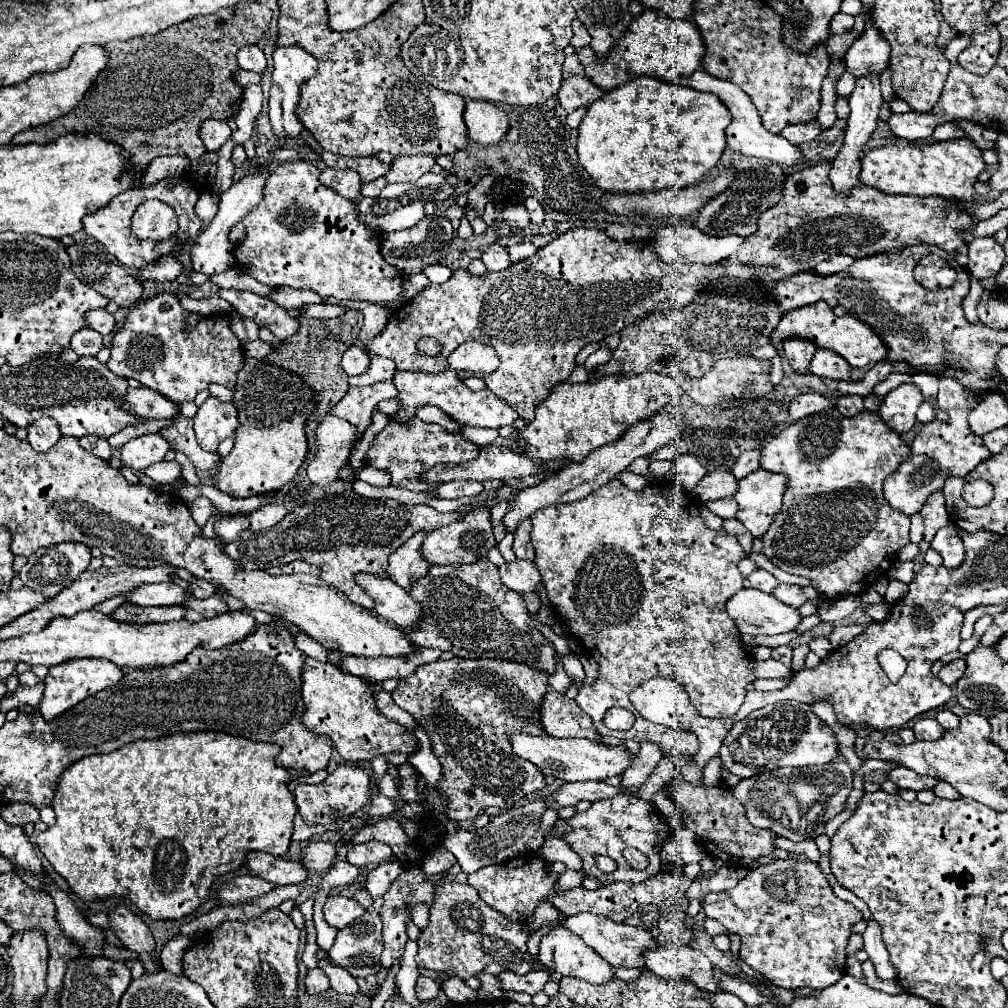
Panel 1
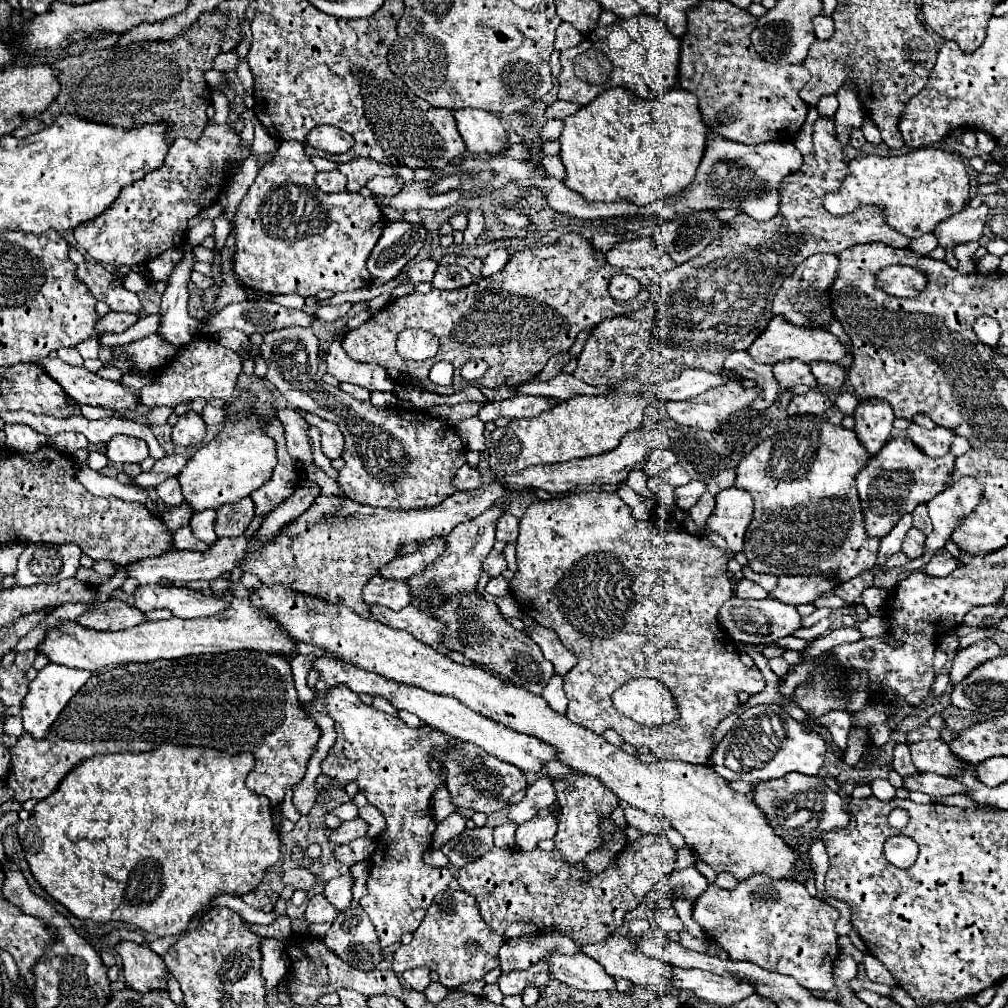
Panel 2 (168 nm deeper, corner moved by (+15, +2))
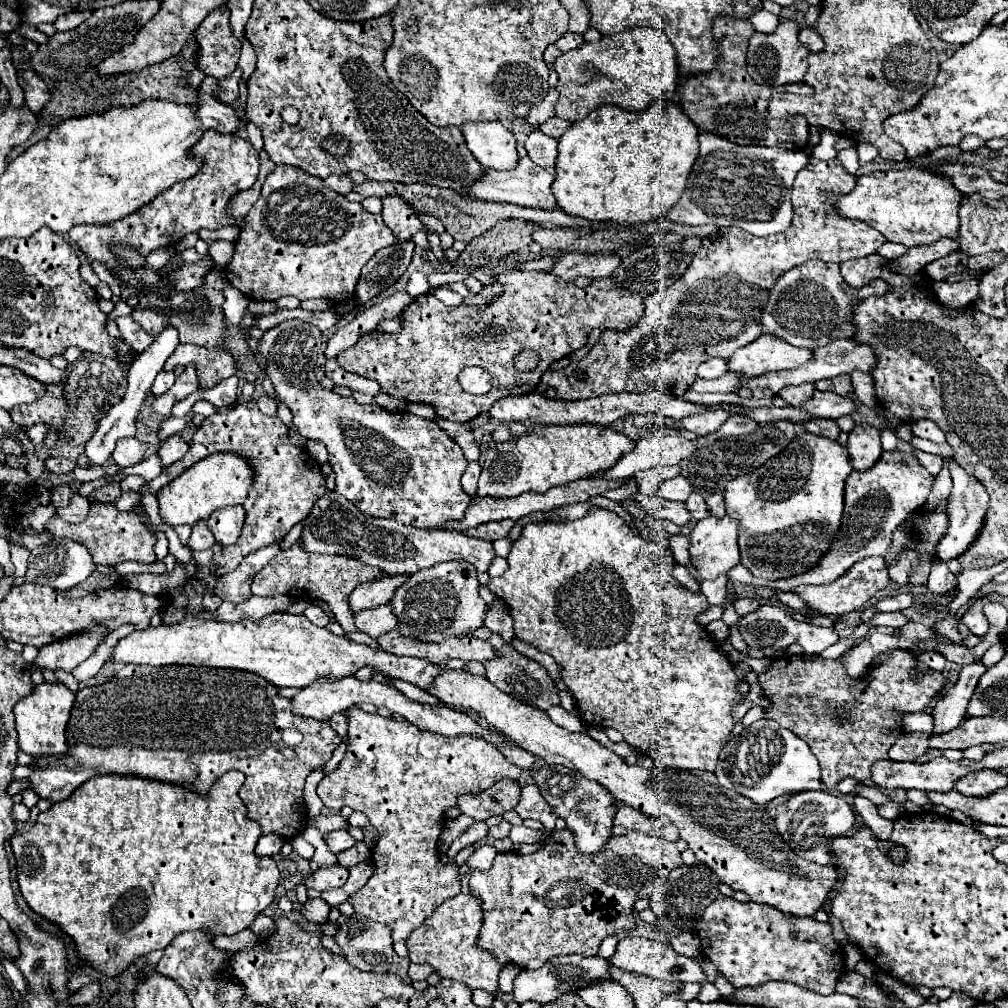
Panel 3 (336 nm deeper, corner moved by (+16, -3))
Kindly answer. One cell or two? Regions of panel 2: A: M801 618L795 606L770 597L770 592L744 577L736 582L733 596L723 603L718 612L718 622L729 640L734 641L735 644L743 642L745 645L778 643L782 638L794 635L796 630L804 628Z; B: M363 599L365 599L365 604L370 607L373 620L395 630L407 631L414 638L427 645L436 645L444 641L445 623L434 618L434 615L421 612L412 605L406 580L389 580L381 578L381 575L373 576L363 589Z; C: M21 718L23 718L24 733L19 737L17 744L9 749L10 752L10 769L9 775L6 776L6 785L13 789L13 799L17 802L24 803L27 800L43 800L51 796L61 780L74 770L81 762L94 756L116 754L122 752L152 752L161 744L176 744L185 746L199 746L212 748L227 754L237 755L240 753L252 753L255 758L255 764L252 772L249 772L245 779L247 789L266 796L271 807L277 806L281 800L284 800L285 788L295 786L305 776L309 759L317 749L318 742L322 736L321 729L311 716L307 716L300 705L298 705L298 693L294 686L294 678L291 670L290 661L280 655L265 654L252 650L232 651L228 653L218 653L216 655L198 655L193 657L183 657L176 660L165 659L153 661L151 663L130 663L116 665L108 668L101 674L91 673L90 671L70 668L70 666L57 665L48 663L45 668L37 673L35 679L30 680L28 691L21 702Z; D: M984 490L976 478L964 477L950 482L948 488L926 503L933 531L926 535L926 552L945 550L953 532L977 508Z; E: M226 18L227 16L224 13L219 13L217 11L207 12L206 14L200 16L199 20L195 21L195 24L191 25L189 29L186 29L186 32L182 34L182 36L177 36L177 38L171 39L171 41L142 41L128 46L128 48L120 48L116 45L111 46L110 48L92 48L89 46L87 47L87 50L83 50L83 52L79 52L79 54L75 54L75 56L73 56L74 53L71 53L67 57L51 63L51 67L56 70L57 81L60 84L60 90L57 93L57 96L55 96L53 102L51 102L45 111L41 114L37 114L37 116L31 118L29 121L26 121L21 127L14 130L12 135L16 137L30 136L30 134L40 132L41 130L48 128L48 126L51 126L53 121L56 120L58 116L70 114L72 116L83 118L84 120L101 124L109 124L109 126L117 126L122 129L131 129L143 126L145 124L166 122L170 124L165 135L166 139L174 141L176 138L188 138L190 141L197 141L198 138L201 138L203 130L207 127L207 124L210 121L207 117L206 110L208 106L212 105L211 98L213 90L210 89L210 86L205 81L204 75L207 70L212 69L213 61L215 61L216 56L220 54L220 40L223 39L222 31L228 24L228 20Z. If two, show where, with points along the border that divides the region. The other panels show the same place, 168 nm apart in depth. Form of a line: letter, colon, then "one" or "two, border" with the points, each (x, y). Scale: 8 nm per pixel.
A: two, border (734, 594), (742, 598), (761, 599), (769, 597)
B: two, border (411, 603), (397, 610), (379, 604), (370, 607)
C: two, border (92, 673), (70, 698), (43, 738), (37, 739), (27, 731), (24, 732)
D: one
E: one

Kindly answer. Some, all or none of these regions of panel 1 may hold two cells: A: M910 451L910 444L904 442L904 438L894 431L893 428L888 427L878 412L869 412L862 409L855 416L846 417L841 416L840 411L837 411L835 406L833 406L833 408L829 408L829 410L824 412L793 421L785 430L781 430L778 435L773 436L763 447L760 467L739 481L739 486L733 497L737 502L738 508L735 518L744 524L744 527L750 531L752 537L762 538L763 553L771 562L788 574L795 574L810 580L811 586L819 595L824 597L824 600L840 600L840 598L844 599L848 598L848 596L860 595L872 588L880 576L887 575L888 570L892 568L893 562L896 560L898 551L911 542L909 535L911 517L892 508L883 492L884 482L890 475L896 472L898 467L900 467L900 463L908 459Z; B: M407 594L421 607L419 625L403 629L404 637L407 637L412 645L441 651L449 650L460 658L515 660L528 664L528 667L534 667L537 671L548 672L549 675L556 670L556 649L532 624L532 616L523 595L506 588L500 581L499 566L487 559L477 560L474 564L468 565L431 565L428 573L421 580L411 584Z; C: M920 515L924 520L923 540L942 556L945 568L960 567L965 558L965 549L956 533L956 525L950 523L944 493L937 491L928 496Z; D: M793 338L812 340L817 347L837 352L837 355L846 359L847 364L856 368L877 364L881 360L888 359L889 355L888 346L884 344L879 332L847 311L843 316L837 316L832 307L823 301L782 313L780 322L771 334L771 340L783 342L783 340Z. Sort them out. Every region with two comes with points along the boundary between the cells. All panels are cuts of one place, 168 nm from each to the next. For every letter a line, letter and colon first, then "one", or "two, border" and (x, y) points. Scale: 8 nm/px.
A: two, border (760, 467), (765, 470), (782, 473), (787, 479), (781, 507), (773, 516), (762, 537)
B: one
C: two, border (949, 523), (941, 526), (928, 542)
D: one

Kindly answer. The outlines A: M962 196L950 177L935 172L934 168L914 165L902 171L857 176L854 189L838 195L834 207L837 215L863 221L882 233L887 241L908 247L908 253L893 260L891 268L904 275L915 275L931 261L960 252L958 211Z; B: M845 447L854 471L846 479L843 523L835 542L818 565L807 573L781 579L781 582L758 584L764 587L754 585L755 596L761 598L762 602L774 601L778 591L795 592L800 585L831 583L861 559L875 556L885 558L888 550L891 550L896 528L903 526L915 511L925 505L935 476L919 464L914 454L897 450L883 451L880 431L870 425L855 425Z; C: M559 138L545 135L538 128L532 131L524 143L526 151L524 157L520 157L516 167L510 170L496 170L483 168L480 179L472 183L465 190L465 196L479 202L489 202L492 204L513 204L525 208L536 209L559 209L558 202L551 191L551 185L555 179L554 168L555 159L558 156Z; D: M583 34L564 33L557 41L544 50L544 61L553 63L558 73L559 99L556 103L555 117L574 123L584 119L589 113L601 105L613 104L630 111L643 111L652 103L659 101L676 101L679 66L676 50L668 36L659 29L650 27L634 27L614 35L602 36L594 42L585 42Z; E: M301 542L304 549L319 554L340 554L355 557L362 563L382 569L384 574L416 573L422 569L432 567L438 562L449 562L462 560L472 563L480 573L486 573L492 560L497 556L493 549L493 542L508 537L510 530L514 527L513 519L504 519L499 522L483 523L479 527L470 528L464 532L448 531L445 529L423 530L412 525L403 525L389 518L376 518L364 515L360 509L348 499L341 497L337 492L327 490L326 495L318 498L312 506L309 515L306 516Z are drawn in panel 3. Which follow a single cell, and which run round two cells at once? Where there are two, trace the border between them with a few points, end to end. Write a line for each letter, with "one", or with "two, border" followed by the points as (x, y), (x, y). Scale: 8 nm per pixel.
A: two, border (957, 236), (942, 237), (933, 242), (909, 248)
B: two, border (883, 451), (868, 468), (854, 470)
C: two, border (529, 156), (532, 161), (540, 166), (552, 169)
D: two, border (585, 42), (575, 49), (560, 54), (554, 63)
E: two, border (463, 533), (478, 537), (492, 542)

